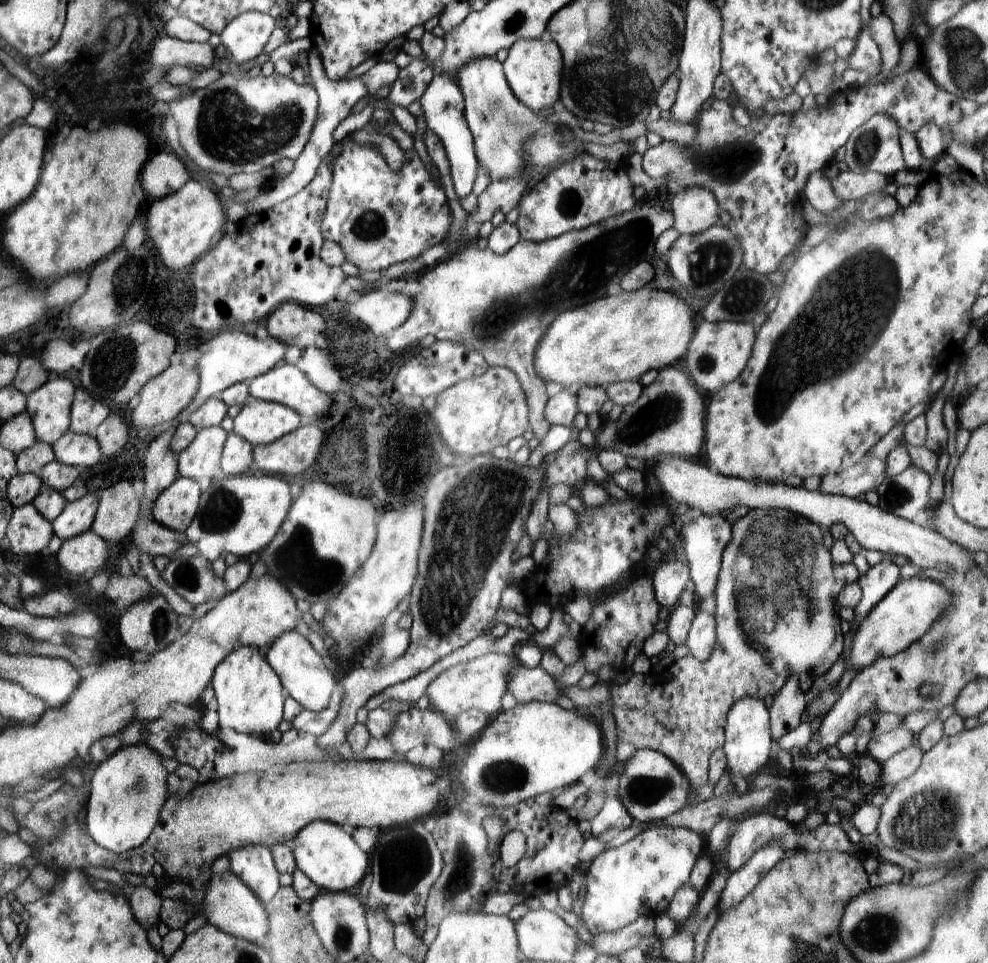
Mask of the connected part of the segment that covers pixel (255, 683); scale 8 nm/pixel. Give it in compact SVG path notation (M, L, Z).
M236 648L220 664L212 684L219 700L221 726L268 739L272 730L276 730L282 720L282 685L278 673L267 663L266 657L260 656L257 648Z

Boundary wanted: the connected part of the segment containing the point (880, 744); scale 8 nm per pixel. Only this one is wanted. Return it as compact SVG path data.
M900 725L896 730L874 735L869 740L867 750L874 759L886 763L891 756L910 747L912 740L914 740L913 734Z

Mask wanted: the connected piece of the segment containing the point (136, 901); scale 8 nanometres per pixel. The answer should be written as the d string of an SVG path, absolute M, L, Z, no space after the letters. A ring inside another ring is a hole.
M141 882L138 883L138 888L130 901L136 918L146 931L158 928L158 925L162 923L163 899L157 891Z

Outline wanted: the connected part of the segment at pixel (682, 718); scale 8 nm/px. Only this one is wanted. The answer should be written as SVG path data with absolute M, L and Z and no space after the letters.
M750 509L746 516L738 518L732 524L732 540L727 544L726 550L723 552L723 564L719 570L718 582L715 586L716 595L716 616L717 622L717 644L714 654L710 655L708 659L698 661L692 655L687 655L679 660L675 660L672 666L666 671L665 676L660 675L655 682L648 675L642 673L634 673L631 679L624 683L611 684L610 704L612 704L612 714L615 716L617 726L617 741L616 741L616 758L618 762L628 762L631 756L640 749L652 749L656 752L663 753L664 756L669 757L682 771L687 775L688 780L691 781L692 790L701 787L708 781L708 758L712 756L714 750L722 748L724 744L724 724L726 722L726 714L729 714L731 708L740 699L745 697L754 697L757 699L764 699L766 696L776 696L786 686L788 679L791 678L792 673L798 673L800 682L804 692L807 692L811 686L810 673L813 669L818 676L824 677L824 672L827 672L830 667L836 662L840 654L838 650L838 640L836 639L836 632L838 628L846 630L848 627L848 614L837 604L837 594L846 586L860 578L859 571L853 562L842 564L838 566L834 564L831 557L831 551L826 550L822 539L822 529L820 525L814 524L814 521L805 519L804 516L786 511L784 509Z

